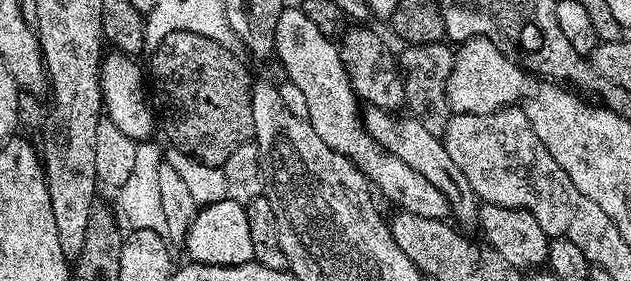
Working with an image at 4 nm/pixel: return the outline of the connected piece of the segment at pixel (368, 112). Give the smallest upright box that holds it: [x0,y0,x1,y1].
[362,106,481,228]

